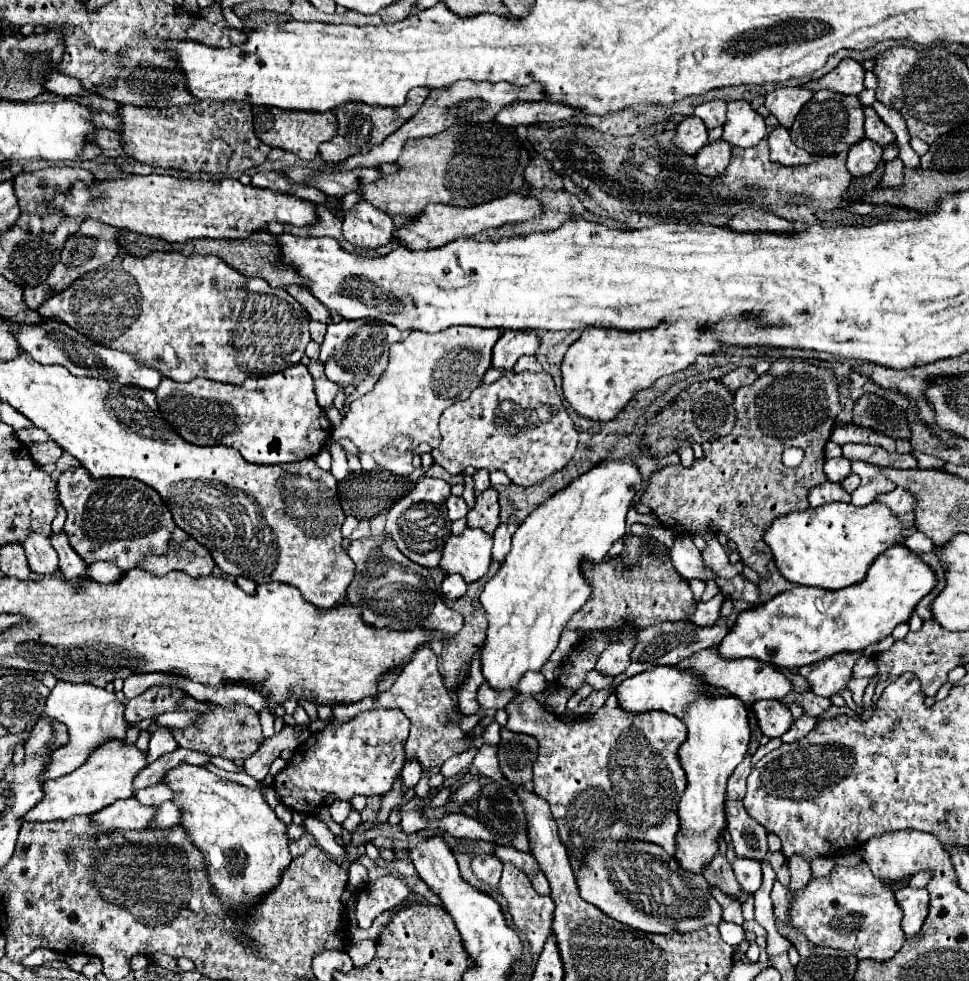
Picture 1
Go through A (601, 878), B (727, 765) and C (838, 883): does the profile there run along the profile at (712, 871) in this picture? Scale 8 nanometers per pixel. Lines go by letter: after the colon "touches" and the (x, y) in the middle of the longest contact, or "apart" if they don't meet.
A: touches (706, 879)
B: touches (709, 862)
C: apart

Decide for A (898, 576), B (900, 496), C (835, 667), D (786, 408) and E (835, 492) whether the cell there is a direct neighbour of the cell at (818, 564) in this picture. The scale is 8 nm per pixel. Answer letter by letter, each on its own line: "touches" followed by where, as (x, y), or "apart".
A: touches (852, 584)
B: touches (891, 510)
C: apart
D: touches (771, 525)
E: touches (830, 502)

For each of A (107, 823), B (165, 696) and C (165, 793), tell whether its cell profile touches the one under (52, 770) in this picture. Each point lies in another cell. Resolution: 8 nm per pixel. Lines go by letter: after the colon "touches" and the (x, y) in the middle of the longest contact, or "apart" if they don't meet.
A: apart
B: touches (123, 714)
C: apart

